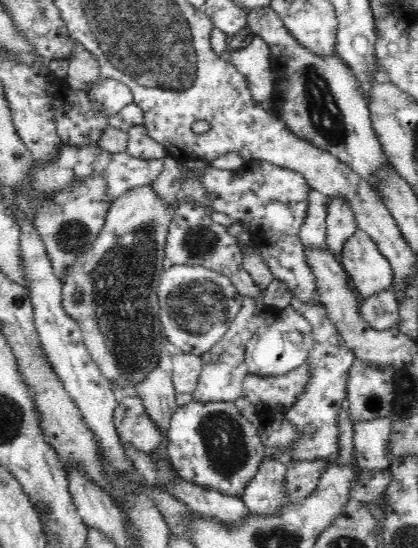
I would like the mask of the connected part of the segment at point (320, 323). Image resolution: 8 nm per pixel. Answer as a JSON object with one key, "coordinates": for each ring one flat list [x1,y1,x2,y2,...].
{"coordinates":[[291,294,290,306,310,323,315,342,311,355,307,359,308,367,310,367,308,388,296,400,294,406,284,412,284,417,288,418,296,427,296,442,288,448,278,446,278,448,269,450,273,458,281,460,285,465,303,460,314,462,318,459,329,459,338,452,338,448,340,448,338,444,340,438,338,416,340,416,343,405,347,401,346,382,348,382,349,371,355,360,351,349,342,341,337,327,326,314,326,307,321,301,302,302]]}

